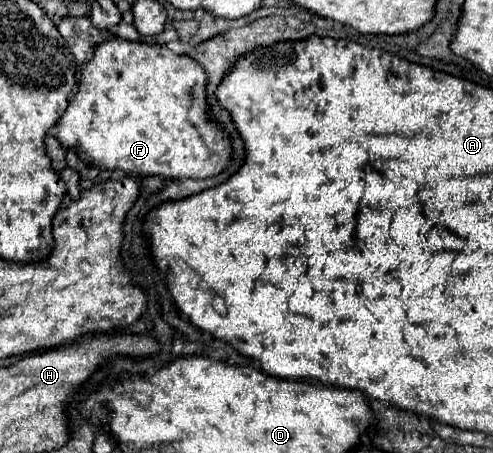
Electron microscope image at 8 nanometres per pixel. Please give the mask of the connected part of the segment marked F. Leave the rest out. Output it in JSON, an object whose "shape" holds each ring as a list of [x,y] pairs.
{"shape":[[[113,38],[97,46],[93,60],[81,66],[79,92],[57,124],[57,138],[63,148],[75,150],[85,162],[91,162],[101,170],[195,180],[217,176],[231,166],[233,146],[221,124],[211,118],[205,86],[207,72],[193,58],[179,56],[167,46]]]}

